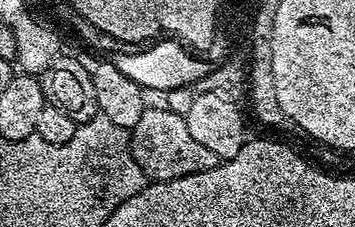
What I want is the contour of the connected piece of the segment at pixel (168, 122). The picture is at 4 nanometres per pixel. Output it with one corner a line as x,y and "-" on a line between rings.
146,107
139,123
135,123
135,127
128,132
131,155
150,182
183,179
183,175
199,175
199,171
211,171
211,167
219,163
215,151
210,151
205,144
193,138
184,116
169,108

